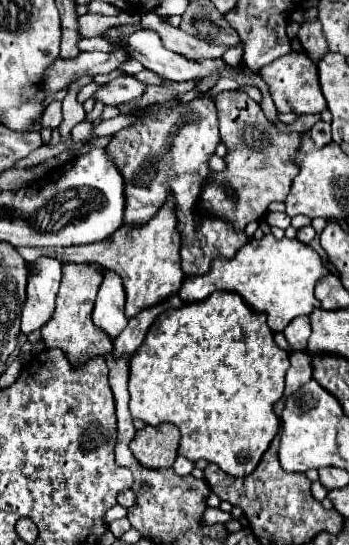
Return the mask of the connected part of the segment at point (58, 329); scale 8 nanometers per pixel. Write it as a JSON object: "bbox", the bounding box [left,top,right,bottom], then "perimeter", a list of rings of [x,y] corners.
{"bbox":[41,263,113,367],"perimeter":[[[63,263],[63,281],[61,281],[61,289],[57,293],[57,309],[55,309],[53,317],[49,319],[49,325],[45,325],[45,329],[41,329],[43,343],[49,349],[61,349],[65,353],[67,361],[75,367],[87,363],[91,357],[97,357],[97,355],[105,357],[113,349],[111,339],[105,337],[105,333],[101,333],[101,329],[97,329],[91,321],[95,295],[97,295],[101,281],[103,281],[103,275],[99,271],[99,265]]]}

